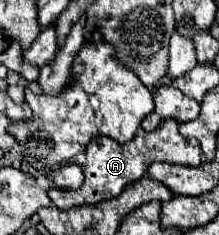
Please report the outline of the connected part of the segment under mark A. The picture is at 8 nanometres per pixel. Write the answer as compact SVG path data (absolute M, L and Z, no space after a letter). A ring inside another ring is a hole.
M165 119L159 123L155 131L137 131L135 137L127 143L117 143L109 137L93 137L85 149L85 183L75 189L49 189L51 201L59 209L69 209L77 205L97 205L105 197L117 197L121 189L125 189L129 183L141 179L147 173L147 167L155 161L167 161L177 165L201 165L201 145L197 145L197 139L185 139L179 133L179 123L173 119Z

